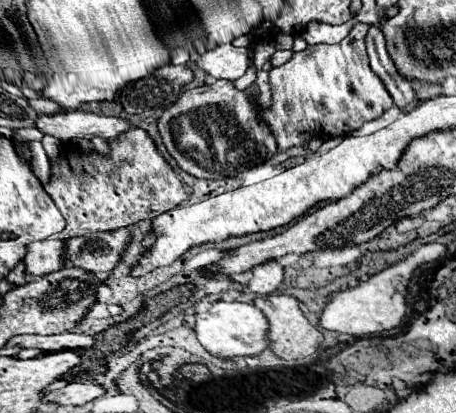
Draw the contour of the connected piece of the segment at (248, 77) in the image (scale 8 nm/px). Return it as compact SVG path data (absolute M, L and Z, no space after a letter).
M250 63L250 69L240 79L234 81L234 87L240 89L240 91L246 91L254 85L254 81L256 81L256 67L254 67L254 63Z

